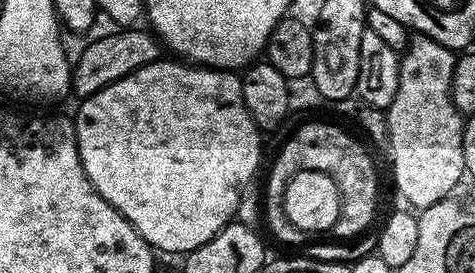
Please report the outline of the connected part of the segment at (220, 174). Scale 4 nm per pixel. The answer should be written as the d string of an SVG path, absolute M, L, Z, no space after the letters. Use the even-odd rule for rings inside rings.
M157 61L145 67L139 67L134 73L106 85L98 93L91 95L89 99L79 100L80 108L77 109L76 115L74 114L74 122L80 160L84 166L86 177L92 182L96 192L107 203L114 205L114 209L118 209L118 213L125 215L130 221L130 225L134 225L134 229L148 242L149 247L157 252L169 251L170 254L180 257L206 245L206 241L213 239L222 228L237 218L236 210L240 207L240 190L255 177L256 170L260 167L262 132L246 109L242 97L242 79L235 70L201 67L187 61L164 62Z

